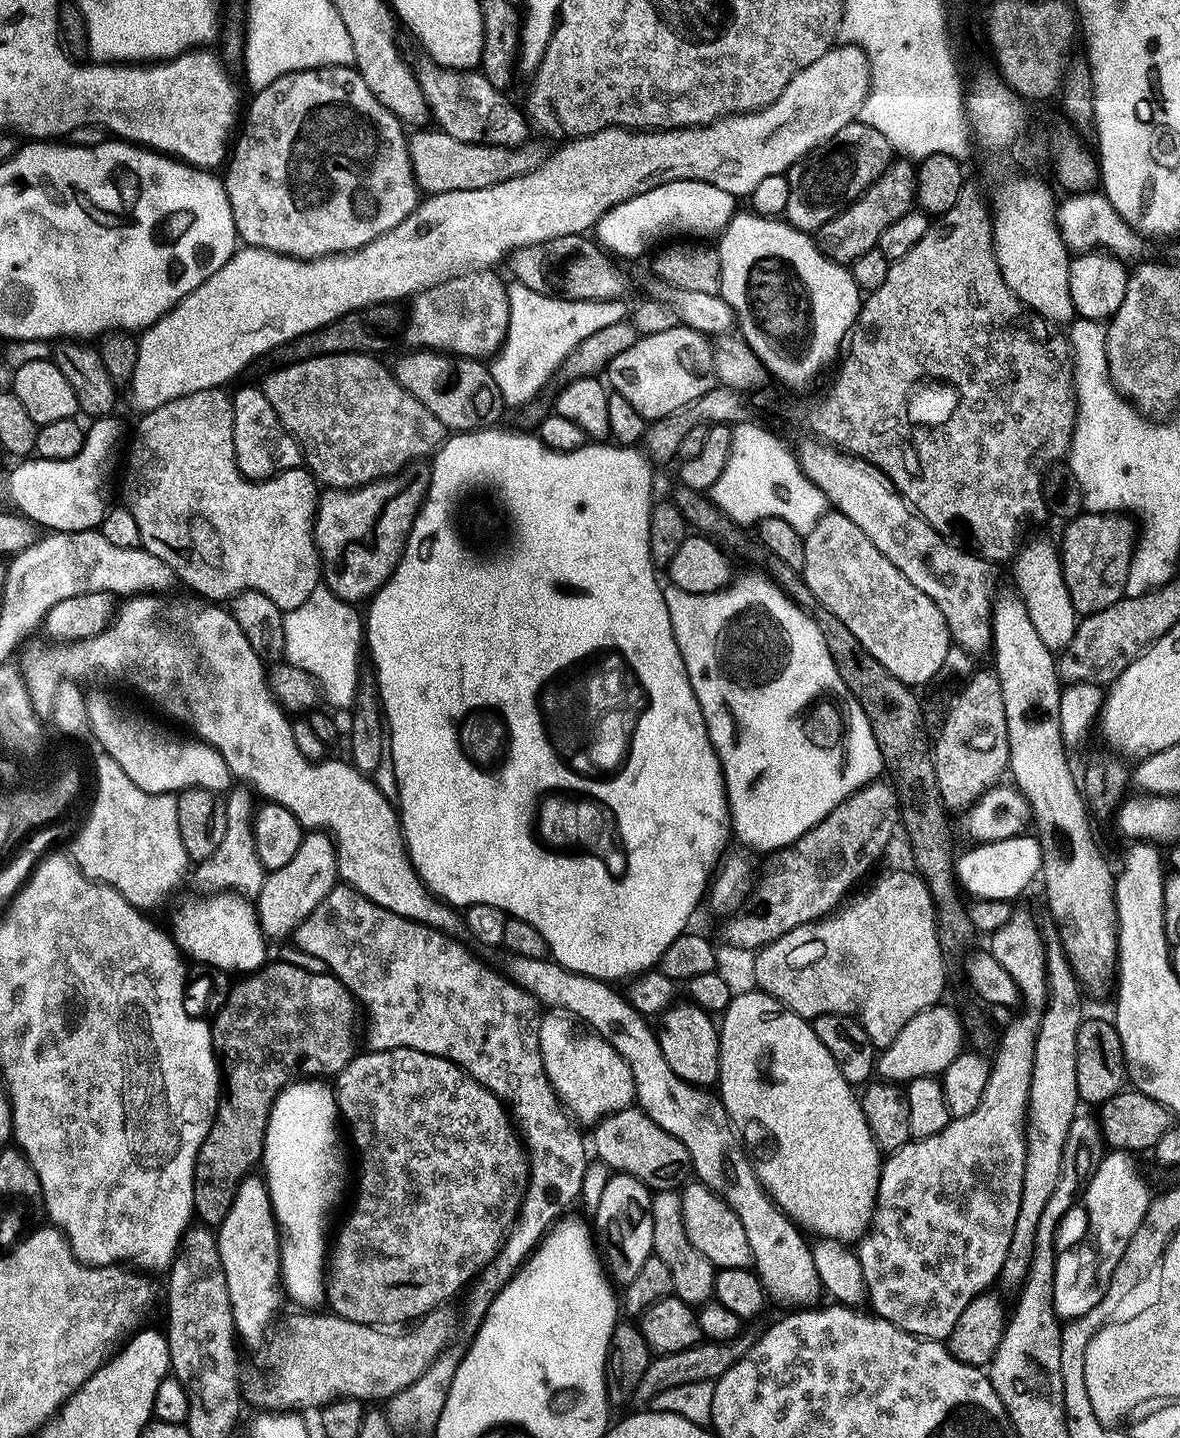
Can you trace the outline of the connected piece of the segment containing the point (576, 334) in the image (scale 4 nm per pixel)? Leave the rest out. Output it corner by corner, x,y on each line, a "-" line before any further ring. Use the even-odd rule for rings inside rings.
513,283
508,288
508,329
500,351
491,357
490,367
492,377
500,391
500,397
505,405
523,406
533,403
536,396
544,388
544,382
550,376
556,376
560,363
582,342
582,338
590,338
597,330
606,326
614,326
618,321
625,319
626,306
624,300
559,300
556,296
543,296
527,288
525,284

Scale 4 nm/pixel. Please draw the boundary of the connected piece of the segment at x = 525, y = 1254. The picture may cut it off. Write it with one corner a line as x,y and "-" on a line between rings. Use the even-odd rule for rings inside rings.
343,882
337,883
330,894
326,894
326,898
322,898
316,909
296,927
295,940
297,949
320,959
325,969
356,997
359,1007
368,1011
367,1047
371,1051
409,1048
454,1062
503,1100
522,1137
528,1154
528,1186
524,1190
524,1201
520,1203
520,1215
504,1240
503,1248
480,1271
480,1275
475,1277
471,1285
472,1297
464,1304
464,1321
460,1324
465,1337
471,1338
480,1329
480,1323
488,1313
492,1299
520,1271
524,1261
535,1252
536,1245
544,1239
548,1229
579,1198
580,1191
584,1188
584,1175
588,1172
590,1152
586,1147
585,1133
583,1136
579,1132
581,1129
577,1121
556,1097
550,1078
544,1073
542,1050
538,1042
542,1005
508,974
483,964
470,949
463,948
455,935
448,935
430,925
400,917
370,902
370,898

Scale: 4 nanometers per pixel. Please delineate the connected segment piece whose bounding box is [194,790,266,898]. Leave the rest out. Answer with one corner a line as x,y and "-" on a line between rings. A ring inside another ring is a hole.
244,792
227,793
228,799
228,825
223,825
223,840
220,841
216,852
208,860
203,860
195,865
196,884
201,888
201,893
215,894
218,892
231,892
245,898
254,898
262,890
266,869
261,866
256,854
254,839
254,807
252,808
253,793

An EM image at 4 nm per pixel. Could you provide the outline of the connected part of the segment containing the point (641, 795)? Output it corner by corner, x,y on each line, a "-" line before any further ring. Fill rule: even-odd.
501,426
477,428
475,432
457,432
449,435
436,449
430,460
428,474
428,491
416,511
412,528
408,531
408,541
404,543
404,552
392,575
388,577
375,596
367,605
366,614
366,648
372,655
372,668
376,671
376,688
386,721
386,744
390,749
390,759
396,772
398,801
398,827
404,837
404,847
412,860
414,870
420,876
424,887
438,900
451,905
456,910
463,910
471,904
485,904
502,910
509,917
530,922
542,938
546,938
551,959
580,975
593,976
609,982
627,981
630,974
639,974
655,969
663,958
663,952
676,938
686,932
688,919
696,912
700,900
705,899
710,888
710,877
717,871
724,847
730,840
730,823
728,800
725,796
724,773
720,760
716,756
708,740
704,716
696,702
696,695
690,686
690,678
686,674
686,666
682,662
682,654
678,650
678,642
674,638
674,630
670,626
670,614
666,610
664,588
656,581
657,569
652,563
652,555
648,549
648,518
652,512
653,465
647,455
636,446
617,446
612,442
588,442
583,448
573,452
555,452
547,448
540,437
528,430
507,432

